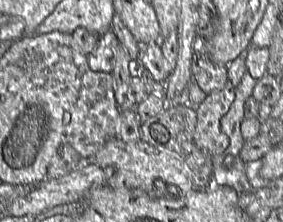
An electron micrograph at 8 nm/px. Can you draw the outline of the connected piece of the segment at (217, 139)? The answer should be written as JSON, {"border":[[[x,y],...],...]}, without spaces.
{"border":[[[228,84],[221,90],[206,95],[202,103],[195,107],[197,113],[197,125],[194,133],[194,142],[199,149],[211,157],[222,153],[229,145],[229,138],[221,130],[220,120],[228,112],[236,95],[236,87]]]}

